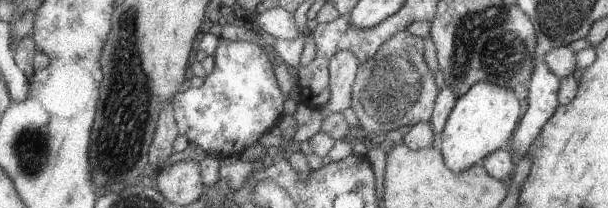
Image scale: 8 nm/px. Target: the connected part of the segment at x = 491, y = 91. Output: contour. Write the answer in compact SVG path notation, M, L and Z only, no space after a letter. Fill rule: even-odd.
M476 82L468 94L458 98L452 114L448 116L446 128L440 136L442 156L446 156L446 166L454 172L468 170L470 166L482 166L494 180L508 182L516 172L516 162L508 148L502 144L518 130L520 122L520 102L510 86L500 86L500 82ZM500 148L500 150L496 150Z

